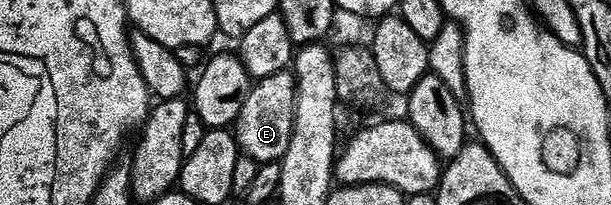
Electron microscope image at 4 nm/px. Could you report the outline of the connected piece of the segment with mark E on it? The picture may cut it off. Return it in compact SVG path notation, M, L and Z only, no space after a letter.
M291 71L279 72L265 80L255 81L252 93L242 106L242 114L234 125L234 135L241 153L254 158L261 166L283 160L286 150L290 150L295 117L296 78Z

